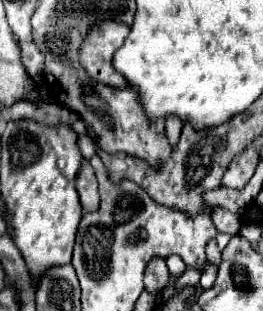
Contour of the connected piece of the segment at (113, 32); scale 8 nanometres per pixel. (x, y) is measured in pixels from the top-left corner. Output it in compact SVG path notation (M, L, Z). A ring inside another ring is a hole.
M114 19L94 23L88 27L88 35L80 47L80 63L88 75L110 87L128 87L122 75L116 75L112 67L112 55L124 43L130 27L126 23L116 23Z

